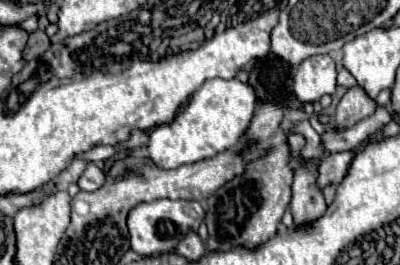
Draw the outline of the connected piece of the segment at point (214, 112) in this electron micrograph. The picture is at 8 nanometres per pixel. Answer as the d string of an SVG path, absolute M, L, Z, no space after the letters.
M213 78L205 82L205 86L201 86L179 110L173 122L155 126L151 130L147 146L149 158L153 158L153 162L157 162L157 166L161 168L179 168L183 164L213 158L219 152L233 148L247 132L255 112L255 104L257 96L253 86L241 82L239 78Z

